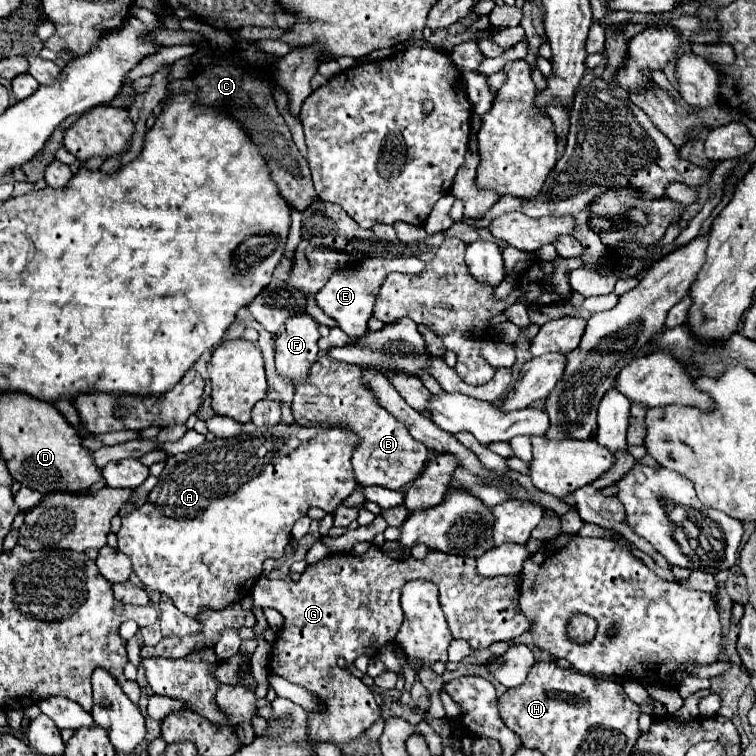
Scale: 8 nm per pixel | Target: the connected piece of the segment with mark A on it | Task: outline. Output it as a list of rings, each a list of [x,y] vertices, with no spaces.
[[[280,422],[272,428],[248,424],[238,436],[216,438],[190,452],[170,456],[148,502],[122,518],[118,550],[130,558],[132,570],[144,586],[168,594],[186,616],[196,618],[200,608],[222,610],[232,602],[240,602],[260,578],[262,562],[284,554],[294,522],[306,516],[308,508],[318,506],[324,512],[334,512],[354,492],[356,478],[350,458],[356,444],[360,444],[360,438],[336,424],[300,426]]]

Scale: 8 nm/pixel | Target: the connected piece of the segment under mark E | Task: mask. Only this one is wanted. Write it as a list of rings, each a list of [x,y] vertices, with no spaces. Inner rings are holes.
[[[356,258],[348,268],[332,272],[328,284],[324,284],[324,288],[320,288],[320,292],[316,294],[316,302],[328,316],[338,322],[340,330],[344,330],[350,338],[358,340],[360,336],[364,336],[364,332],[368,332],[368,320],[372,318],[374,302],[384,278],[390,272],[418,274],[420,270],[424,270],[424,262],[416,258]]]

